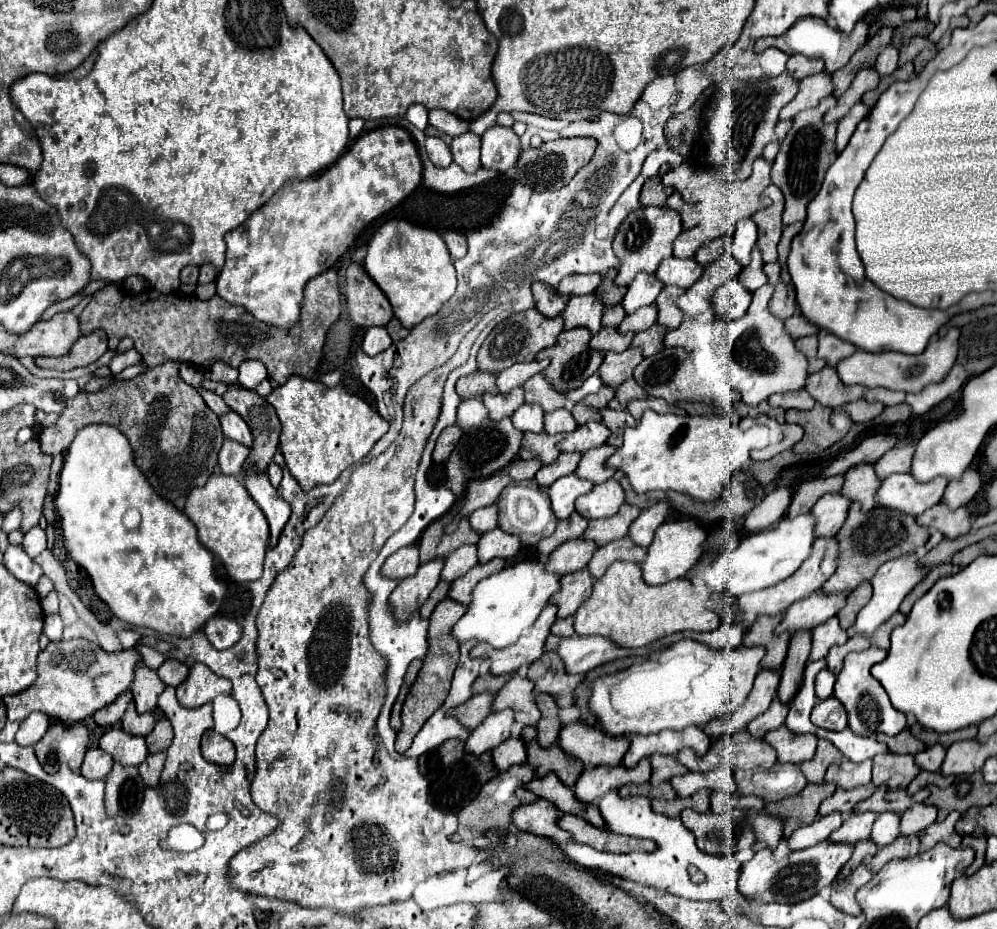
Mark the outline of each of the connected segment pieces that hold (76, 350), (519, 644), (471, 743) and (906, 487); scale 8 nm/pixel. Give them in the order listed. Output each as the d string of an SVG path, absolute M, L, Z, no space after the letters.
M92 331L90 335L82 335L64 357L38 357L36 365L44 369L58 369L68 371L74 367L86 367L100 359L108 349L106 333L104 331Z
M548 605L540 613L536 623L530 627L530 631L524 633L512 647L504 647L504 649L496 651L496 649L488 647L486 643L478 643L470 651L470 657L472 659L478 659L478 657L490 659L492 661L492 665L490 665L492 675L526 671L532 661L542 657L544 641L546 641L546 637L550 633L550 627L552 627L554 619L556 619L556 607Z
M504 709L500 713L490 713L468 737L464 751L468 755L482 755L492 751L494 747L498 747L500 743L504 743L510 737L510 727L514 723L514 713Z
M908 473L890 475L888 479L882 481L882 485L876 491L876 505L918 517L926 509L940 503L946 485L948 485L946 479L914 483L912 475Z

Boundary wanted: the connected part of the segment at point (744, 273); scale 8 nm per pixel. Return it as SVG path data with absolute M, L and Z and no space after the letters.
M754 249L752 251L752 261L750 261L750 265L748 267L744 267L742 271L740 271L740 275L738 275L738 281L752 293L752 291L756 291L758 287L762 287L764 283L766 283L766 275L764 275L764 271L762 271L762 257L760 257L760 251L758 249Z

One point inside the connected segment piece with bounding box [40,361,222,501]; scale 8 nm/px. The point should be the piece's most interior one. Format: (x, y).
(161, 416)

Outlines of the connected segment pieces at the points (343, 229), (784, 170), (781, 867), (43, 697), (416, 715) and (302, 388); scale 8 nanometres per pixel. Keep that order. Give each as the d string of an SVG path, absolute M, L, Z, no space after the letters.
M386 125L360 135L354 145L324 173L304 181L292 181L274 199L244 221L238 229L226 233L226 263L216 279L216 293L232 305L244 307L258 321L282 331L290 331L300 321L306 283L330 269L354 243L360 231L394 209L422 181L422 161L406 129Z
M830 95L830 97L824 97L816 107L812 107L808 111L800 111L794 117L794 123L792 123L786 139L782 141L780 151L772 163L772 173L770 173L772 183L780 187L780 191L784 193L784 199L786 199L784 225L806 219L806 207L820 191L824 175L836 159L836 149L834 149L836 125L832 123L832 127L824 127L824 123L822 123L824 113L828 109L832 109L834 105L836 105L836 97Z
M828 841L818 843L816 847L810 847L804 851L792 851L780 861L774 861L770 849L760 849L748 863L742 865L738 887L740 887L740 893L752 901L762 901L762 903L804 901L816 895L822 887L830 885L836 879L842 865L850 859L850 855L852 855L852 847L846 847L844 843L838 845Z
M82 637L50 643L38 655L38 679L22 693L4 699L8 719L22 721L32 711L40 711L64 723L80 723L132 687L138 663L142 663L142 655L136 647L108 653L100 645Z
M444 599L436 605L436 609L432 611L430 615L430 627L428 627L428 653L424 657L424 665L416 677L416 681L412 683L408 695L406 695L406 701L402 705L402 729L398 731L396 735L396 751L398 753L404 753L414 735L420 731L420 727L426 723L426 719L442 707L446 695L448 695L448 689L450 689L450 681L452 681L452 675L454 675L454 669L458 665L458 643L452 639L450 635L450 629L452 625L460 619L460 615L464 615L466 607L462 603L456 603L452 599Z
M294 375L284 385L272 389L268 401L282 423L280 451L292 477L304 491L322 483L334 483L344 469L360 463L388 431L388 421L370 409L366 401L350 395L342 385L326 387L318 380Z

